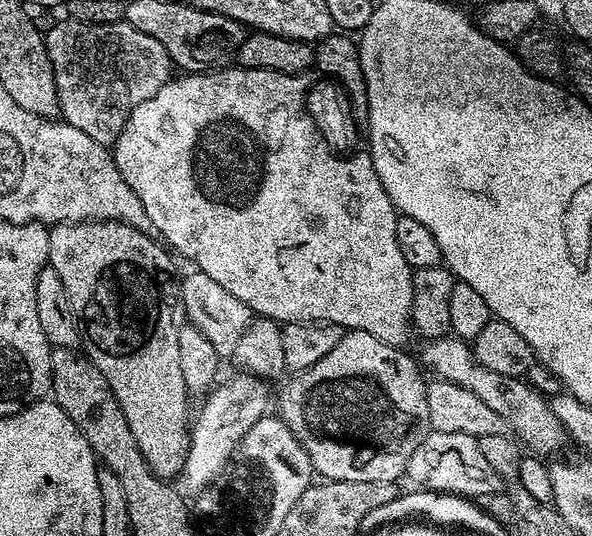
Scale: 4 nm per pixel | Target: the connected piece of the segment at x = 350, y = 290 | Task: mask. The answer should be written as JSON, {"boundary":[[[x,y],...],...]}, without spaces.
{"boundary":[[[224,67],[213,73],[176,76],[168,81],[165,87],[161,87],[161,91],[153,95],[153,99],[137,103],[113,146],[115,166],[117,171],[121,171],[121,179],[125,179],[125,183],[129,183],[133,191],[137,191],[141,207],[145,207],[146,213],[149,214],[152,230],[176,254],[179,252],[185,260],[192,261],[195,264],[192,266],[198,272],[221,283],[221,287],[225,287],[229,295],[237,295],[241,303],[251,308],[252,314],[280,323],[317,321],[339,325],[345,331],[369,331],[369,335],[374,335],[385,343],[406,346],[413,307],[413,270],[409,263],[405,263],[405,255],[401,255],[400,249],[397,248],[395,204],[389,199],[385,187],[381,187],[381,179],[377,179],[370,152],[363,151],[356,157],[340,155],[327,145],[319,133],[313,119],[307,114],[306,107],[307,91],[313,84],[311,76],[310,72],[278,73],[272,69],[242,67]]]}

